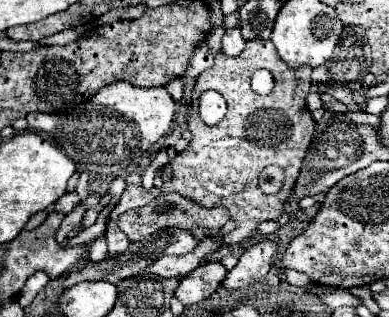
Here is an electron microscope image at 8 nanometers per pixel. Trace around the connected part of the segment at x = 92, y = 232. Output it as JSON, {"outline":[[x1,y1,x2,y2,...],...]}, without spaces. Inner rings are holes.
{"outline":[[115,205,113,207,104,208,104,210,102,210,99,213,95,224,82,230,80,233,78,233,77,236,69,239,65,246,67,247,72,247,74,245,76,246,82,243,93,241,97,239,99,236,101,236,106,230,109,216,114,207]]}

